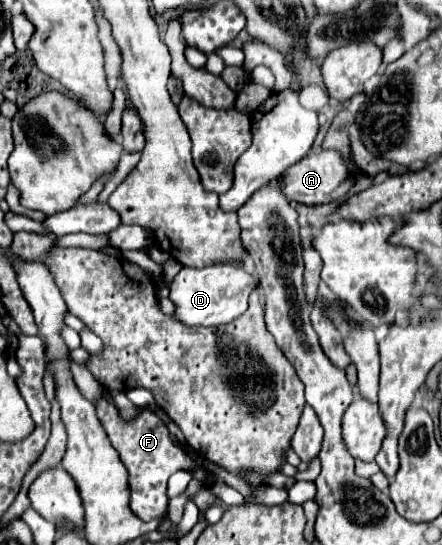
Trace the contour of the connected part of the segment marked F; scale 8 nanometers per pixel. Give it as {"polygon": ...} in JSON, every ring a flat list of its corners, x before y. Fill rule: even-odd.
{"polygon":[[98,397,96,399,96,413,98,413,98,419,100,419,106,435,110,437,112,447,118,451,118,455,120,455,126,471,128,471,130,509,136,517,140,517,144,521,152,521,166,511,166,505,168,505,166,483,174,471,191,471,193,477,202,484,208,480,209,471,204,466,196,465,187,452,180,448,175,440,170,437,170,431,164,425,164,421,154,411,140,407,140,411,136,413,134,419,124,421,120,417,120,409,110,399]]}

